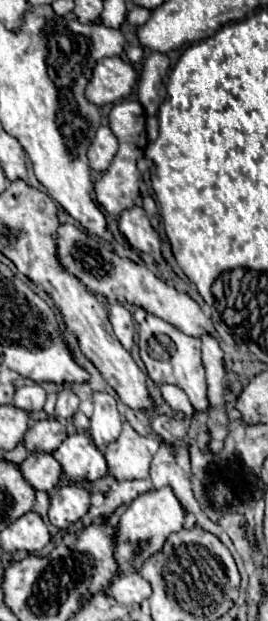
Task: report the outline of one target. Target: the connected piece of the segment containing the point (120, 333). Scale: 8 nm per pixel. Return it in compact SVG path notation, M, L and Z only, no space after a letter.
M112 303L110 305L110 323L122 347L130 351L130 347L134 345L134 317L130 315L130 311L120 303Z

